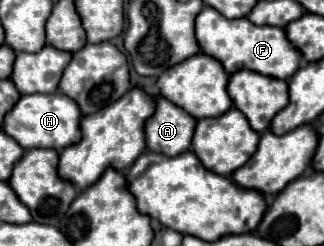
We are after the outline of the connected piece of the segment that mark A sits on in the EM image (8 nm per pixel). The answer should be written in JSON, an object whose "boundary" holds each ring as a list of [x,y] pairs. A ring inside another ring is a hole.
{"boundary":[[[165,97],[155,99],[155,113],[145,121],[147,149],[175,157],[191,147],[195,119]]]}

